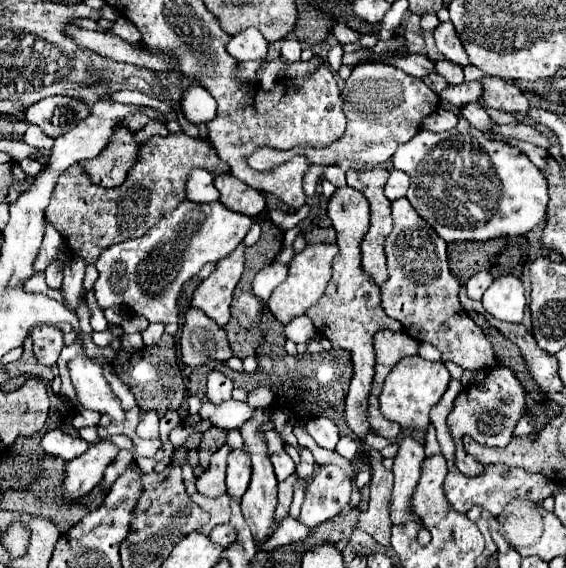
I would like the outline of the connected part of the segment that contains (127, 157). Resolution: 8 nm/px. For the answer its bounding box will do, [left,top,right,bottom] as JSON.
[79,126,141,188]

